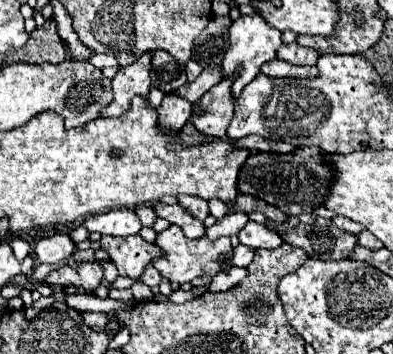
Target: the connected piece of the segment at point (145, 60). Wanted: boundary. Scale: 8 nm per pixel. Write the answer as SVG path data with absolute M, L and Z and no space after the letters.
M152 52L142 54L132 66L120 68L112 78L114 102L104 110L102 116L122 116L130 110L132 98L136 94L148 96L150 92L150 68L152 68Z

